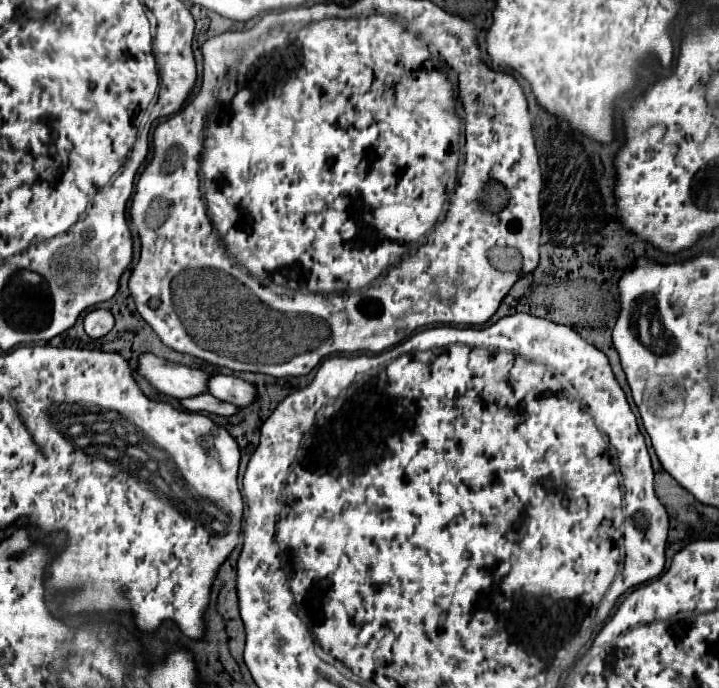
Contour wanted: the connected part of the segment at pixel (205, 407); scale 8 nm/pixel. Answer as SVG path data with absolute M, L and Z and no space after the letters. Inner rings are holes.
M201 394L189 400L181 400L181 404L189 410L189 412L203 412L203 414L217 414L217 416L233 416L239 412L237 406L223 402L211 394Z

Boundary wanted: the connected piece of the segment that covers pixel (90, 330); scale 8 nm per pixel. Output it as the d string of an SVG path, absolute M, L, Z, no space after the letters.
M97 308L97 310L87 312L87 316L85 316L85 332L87 332L91 338L101 338L101 336L105 336L111 328L113 328L113 314L111 314L109 310Z

